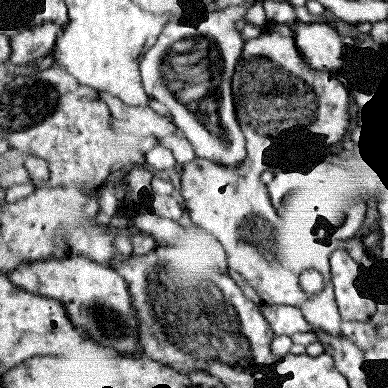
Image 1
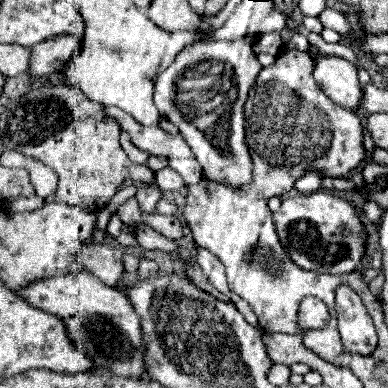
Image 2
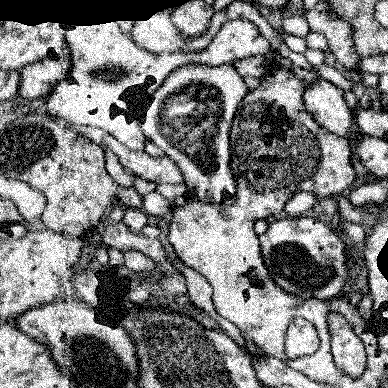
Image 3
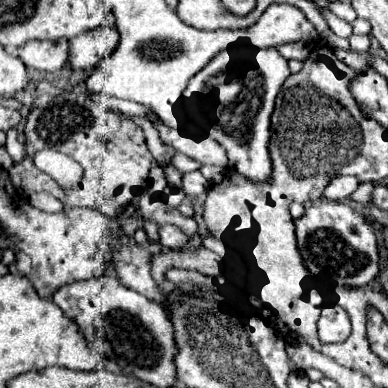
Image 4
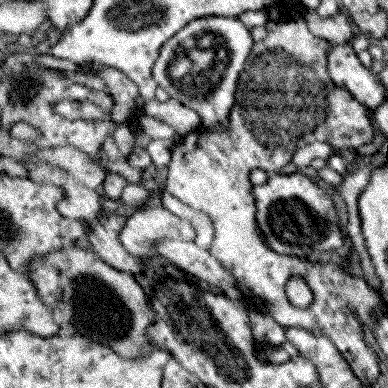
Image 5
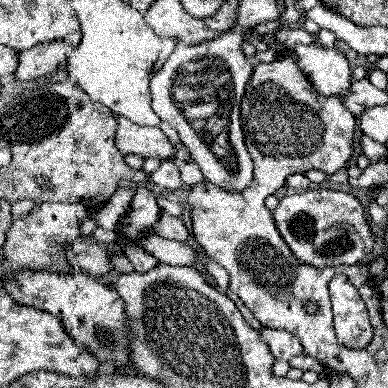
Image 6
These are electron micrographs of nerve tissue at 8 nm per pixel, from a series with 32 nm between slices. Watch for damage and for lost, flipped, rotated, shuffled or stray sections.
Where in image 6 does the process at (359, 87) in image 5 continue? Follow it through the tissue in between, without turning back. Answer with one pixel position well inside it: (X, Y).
(328, 69)

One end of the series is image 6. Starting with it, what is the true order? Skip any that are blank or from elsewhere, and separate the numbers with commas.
6, 1, 2, 3, 4, 5

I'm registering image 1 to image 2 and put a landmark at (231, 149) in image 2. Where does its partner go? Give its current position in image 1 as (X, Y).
(220, 124)

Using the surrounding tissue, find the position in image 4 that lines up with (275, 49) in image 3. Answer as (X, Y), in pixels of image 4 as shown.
(320, 33)

